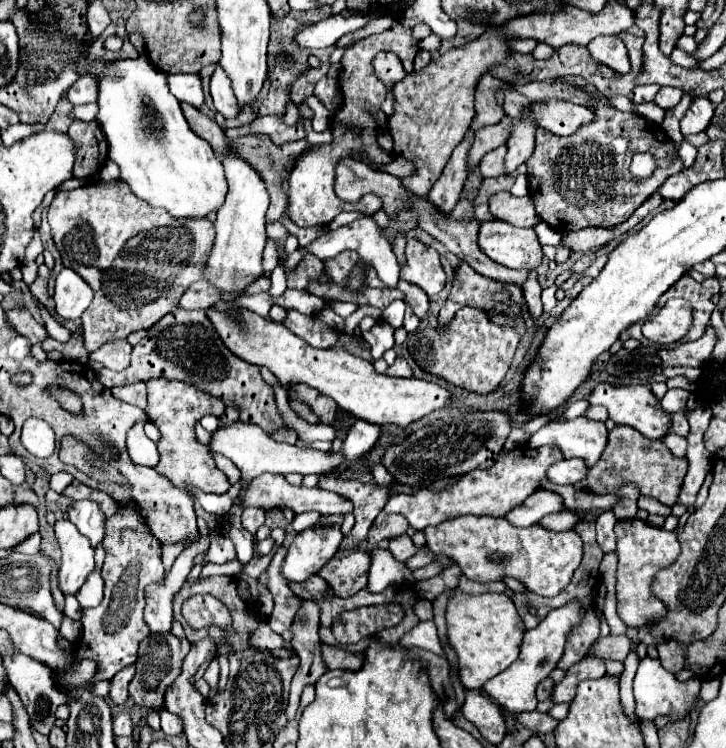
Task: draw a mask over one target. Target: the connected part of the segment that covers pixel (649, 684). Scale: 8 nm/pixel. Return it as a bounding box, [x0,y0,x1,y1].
[633,656,701,722]

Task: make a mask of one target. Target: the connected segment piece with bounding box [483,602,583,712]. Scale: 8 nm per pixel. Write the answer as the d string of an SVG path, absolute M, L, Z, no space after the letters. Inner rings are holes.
M569 602L569 604L561 606L559 610L551 610L547 614L547 618L537 628L527 630L523 634L523 642L521 642L521 648L519 648L519 658L507 670L503 670L503 674L487 680L483 684L483 690L489 696L493 696L507 712L535 710L535 706L537 706L535 688L543 678L547 678L555 670L555 664L559 662L559 658L563 654L565 638L571 632L571 628L581 622L581 616L583 616L583 608L581 608L579 602Z

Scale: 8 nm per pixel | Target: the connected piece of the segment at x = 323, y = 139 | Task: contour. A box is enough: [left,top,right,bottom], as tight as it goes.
[307,122,331,144]

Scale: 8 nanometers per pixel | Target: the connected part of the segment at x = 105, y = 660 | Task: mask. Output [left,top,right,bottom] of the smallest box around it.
[77,504,163,680]

